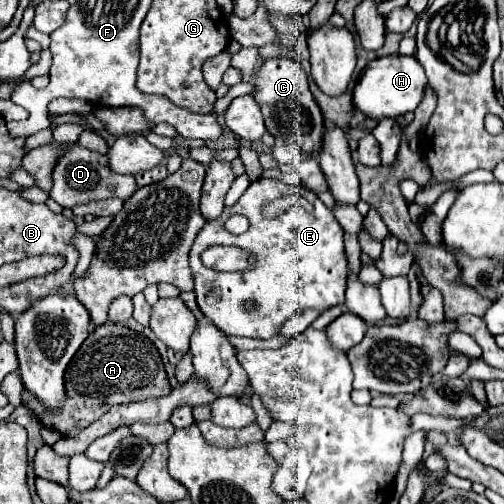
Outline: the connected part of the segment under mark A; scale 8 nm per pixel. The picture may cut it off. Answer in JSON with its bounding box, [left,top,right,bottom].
[22,323,172,437]

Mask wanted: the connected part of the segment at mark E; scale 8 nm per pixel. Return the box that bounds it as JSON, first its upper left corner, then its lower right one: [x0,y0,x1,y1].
[190,179,346,339]

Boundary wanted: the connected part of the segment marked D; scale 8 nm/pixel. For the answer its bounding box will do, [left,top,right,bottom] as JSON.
[50,143,138,209]

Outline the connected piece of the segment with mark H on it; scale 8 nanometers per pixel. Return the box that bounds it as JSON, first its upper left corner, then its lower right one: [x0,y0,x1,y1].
[354,55,428,119]

